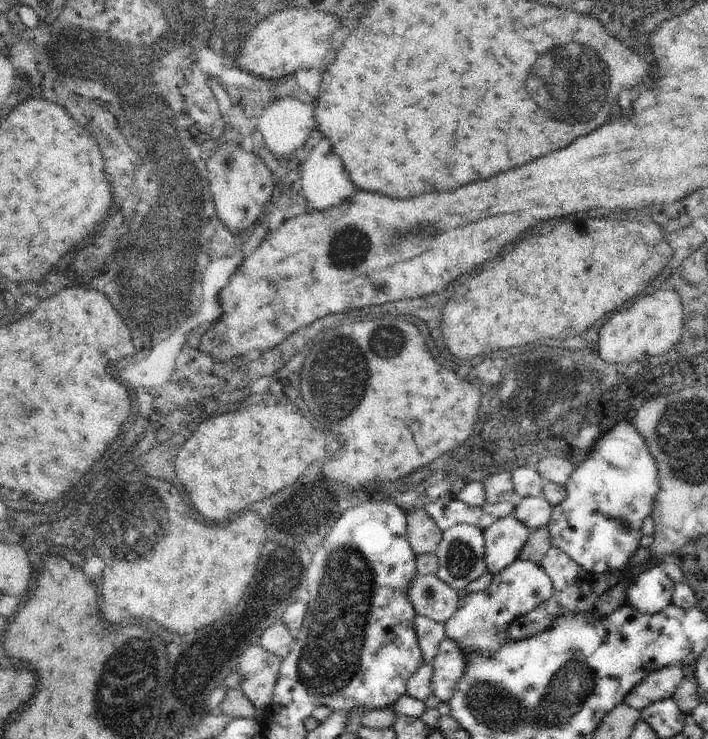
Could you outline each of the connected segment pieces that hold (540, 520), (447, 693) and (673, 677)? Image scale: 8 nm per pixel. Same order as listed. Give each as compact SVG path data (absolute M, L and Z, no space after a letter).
M543 496L515 500L515 508L511 512L513 518L517 518L521 524L525 524L531 530L545 530L547 522L551 520L551 514L553 506L549 506Z
M443 640L439 644L439 650L433 660L433 694L443 704L451 700L455 694L455 688L459 686L459 680L463 678L467 670L467 660L463 656L463 650L457 646L455 640Z
M673 664L673 666L665 666L665 668L659 668L655 672L651 672L647 678L643 678L623 700L623 704L635 708L635 710L643 710L647 708L649 704L653 702L659 702L659 700L665 700L665 698L671 698L677 684L685 678L683 672L681 672L683 666L679 664Z

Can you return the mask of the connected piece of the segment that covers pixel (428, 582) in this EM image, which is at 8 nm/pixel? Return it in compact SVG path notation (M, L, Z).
M415 574L411 588L409 588L409 598L415 606L417 616L431 618L441 624L449 622L449 618L455 616L455 610L459 606L457 590L449 588L437 576Z

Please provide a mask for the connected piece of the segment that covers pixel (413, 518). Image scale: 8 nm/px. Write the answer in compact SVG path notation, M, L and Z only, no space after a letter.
M419 508L415 512L407 512L407 540L417 556L429 556L435 554L443 540L443 532L427 516L427 512Z

